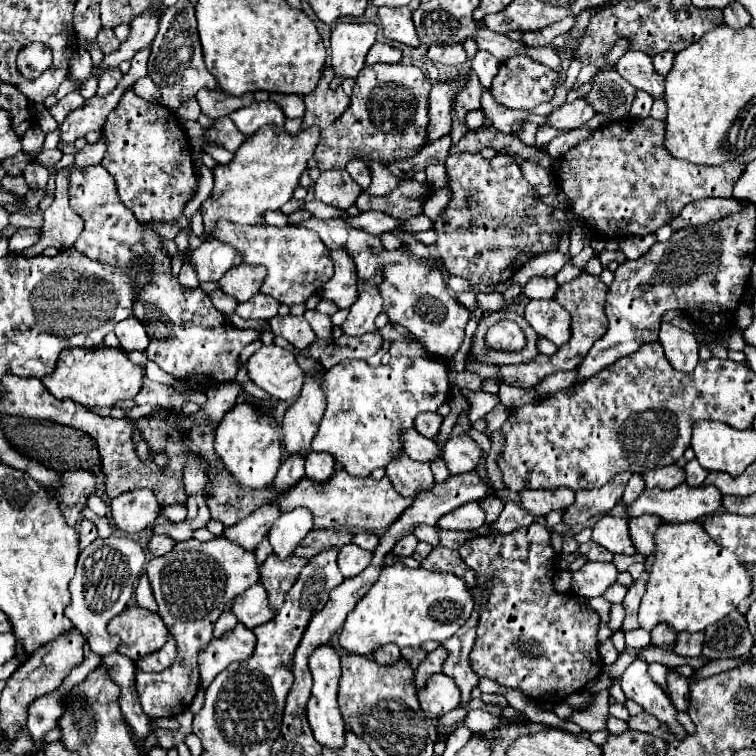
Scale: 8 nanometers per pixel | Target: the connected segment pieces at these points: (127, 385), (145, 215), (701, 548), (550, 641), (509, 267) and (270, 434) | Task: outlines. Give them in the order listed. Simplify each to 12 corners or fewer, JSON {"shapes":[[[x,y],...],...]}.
{"shapes":[[[70,348],[42,384],[86,408],[134,398],[144,370],[118,348]],[[130,88],[100,164],[142,226],[174,240],[198,190],[178,116]],[[700,522],[662,524],[640,628],[702,632],[752,594]],[[552,530],[480,536],[470,668],[536,702],[602,672]],[[448,156],[440,266],[510,280],[558,250],[552,208],[514,158]],[[252,404],[216,428],[214,450],[242,488],[282,464],[280,428]]]}

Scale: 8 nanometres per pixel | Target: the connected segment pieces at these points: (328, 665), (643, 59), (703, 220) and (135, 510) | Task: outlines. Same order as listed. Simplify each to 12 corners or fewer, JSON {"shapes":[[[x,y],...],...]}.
{"shapes":[[[332,644],[310,658],[308,722],[324,748],[344,748],[336,702],[340,656]],[[626,52],[616,70],[636,90],[664,96],[664,76],[652,58]],[[734,198],[686,204],[668,222],[674,230],[712,224],[740,210]],[[148,488],[112,500],[112,520],[128,534],[146,530],[162,508]]]}

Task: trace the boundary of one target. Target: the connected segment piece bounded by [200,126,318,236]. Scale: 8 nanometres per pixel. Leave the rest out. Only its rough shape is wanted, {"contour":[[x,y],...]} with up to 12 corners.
{"contour":[[262,126],[228,164],[200,212],[264,224],[294,194],[318,142]]}

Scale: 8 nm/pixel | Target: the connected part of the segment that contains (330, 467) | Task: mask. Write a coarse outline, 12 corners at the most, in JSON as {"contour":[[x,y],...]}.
{"contour":[[312,452],[306,458],[306,478],[316,484],[334,474],[330,454]]}

